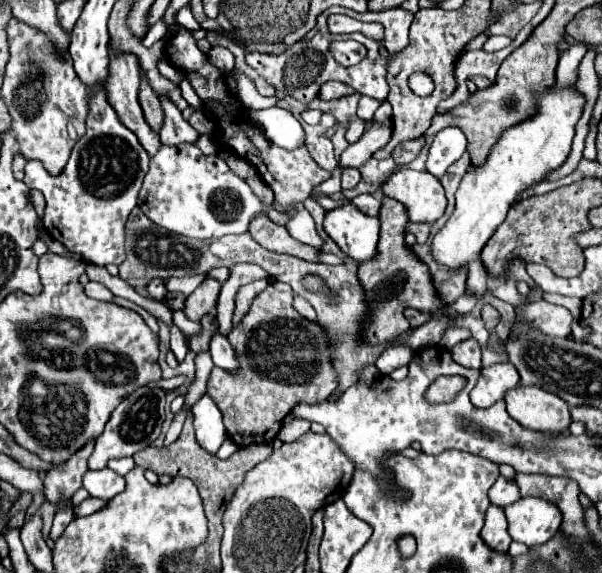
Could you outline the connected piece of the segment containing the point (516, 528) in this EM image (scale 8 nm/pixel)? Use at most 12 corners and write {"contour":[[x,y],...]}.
{"contour":[[540,497],[504,509],[510,537],[528,547],[550,541],[560,509]]}

